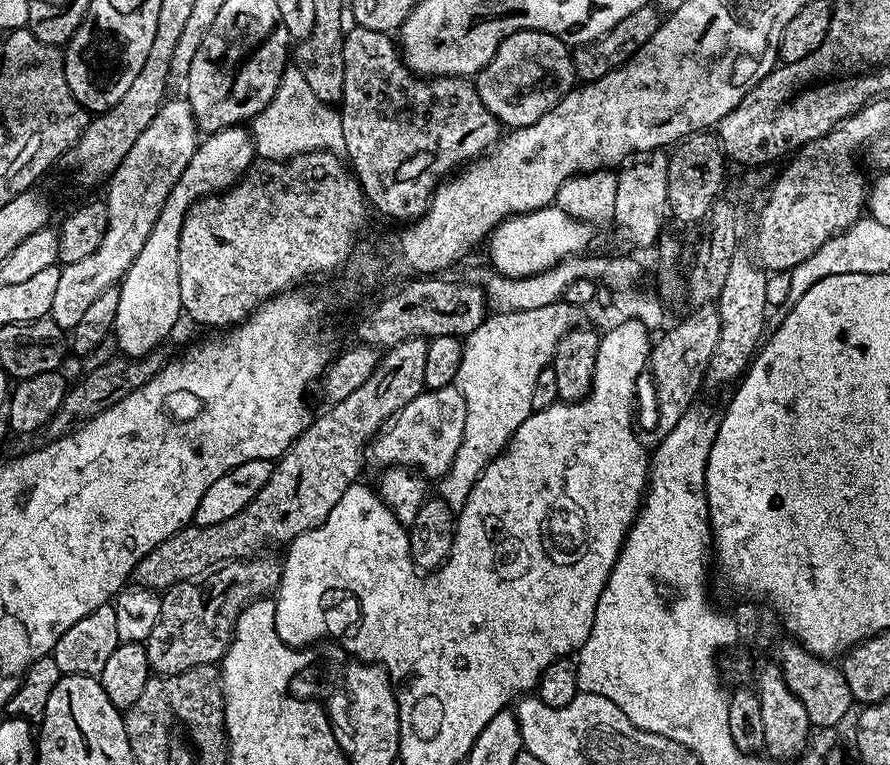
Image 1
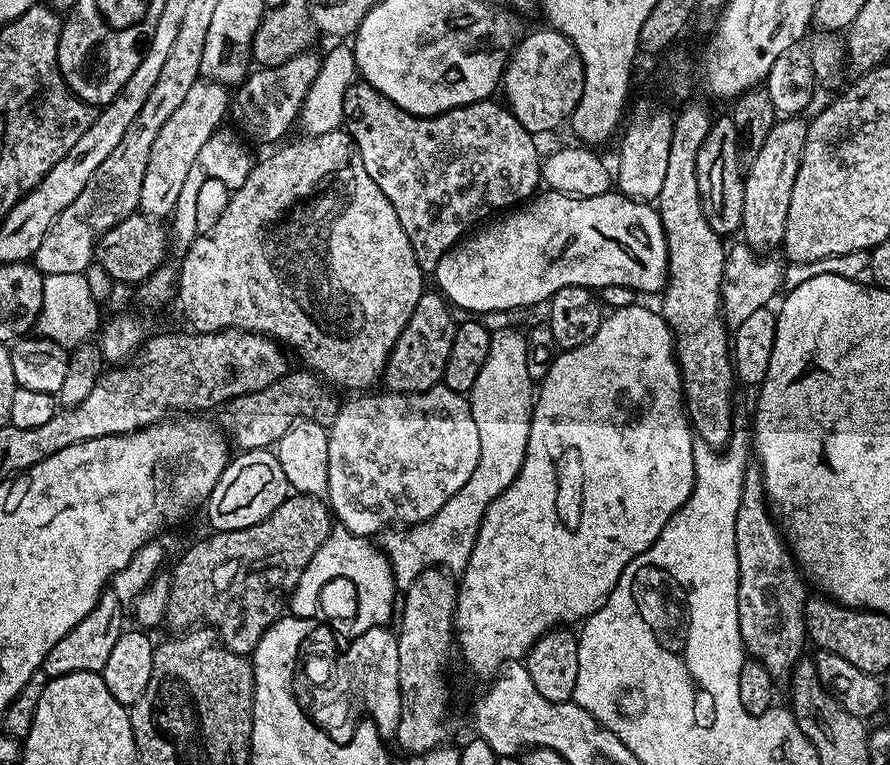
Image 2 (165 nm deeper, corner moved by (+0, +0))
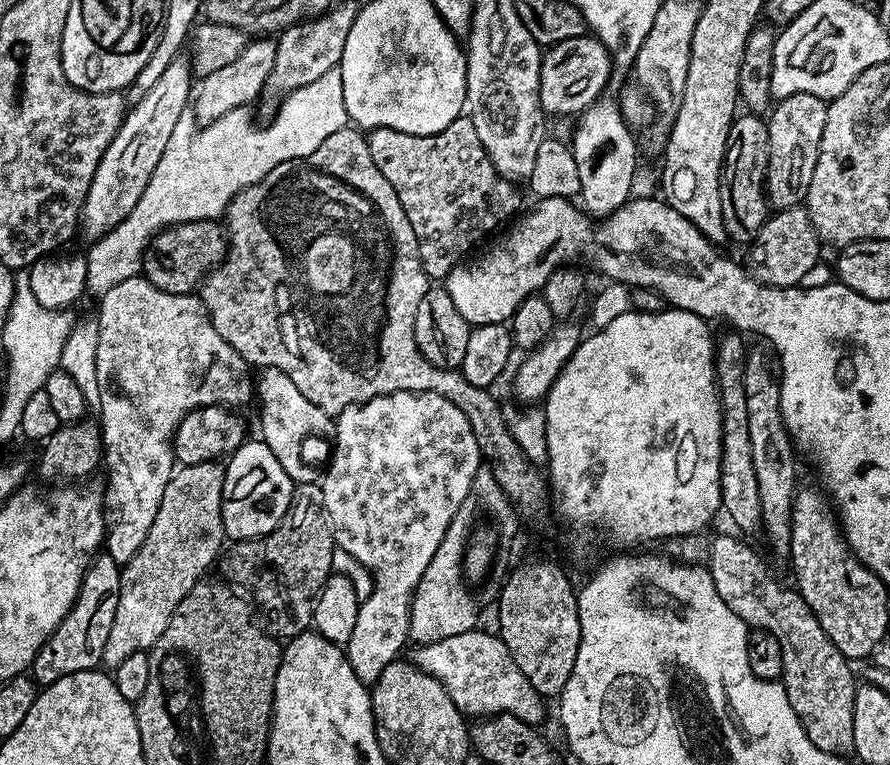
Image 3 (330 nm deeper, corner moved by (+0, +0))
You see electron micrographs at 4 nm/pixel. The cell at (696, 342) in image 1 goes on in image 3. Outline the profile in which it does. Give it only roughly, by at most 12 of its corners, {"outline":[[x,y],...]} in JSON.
{"outline":[[807,207],[773,211],[746,267],[794,288],[821,259]]}

